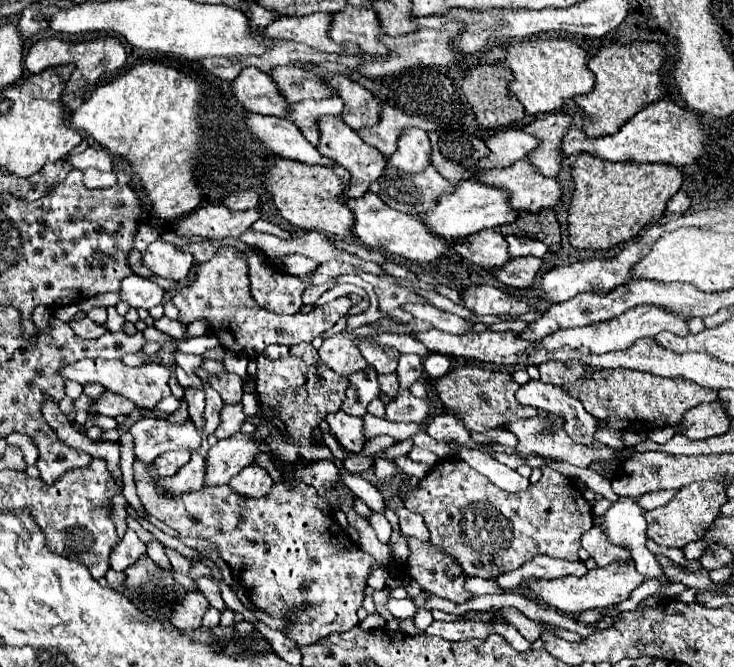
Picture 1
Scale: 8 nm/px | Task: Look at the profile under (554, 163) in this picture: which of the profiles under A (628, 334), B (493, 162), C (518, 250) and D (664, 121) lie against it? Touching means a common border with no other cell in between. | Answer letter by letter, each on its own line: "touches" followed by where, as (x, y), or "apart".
A: apart
B: touches (533, 136)
C: apart
D: touches (561, 141)

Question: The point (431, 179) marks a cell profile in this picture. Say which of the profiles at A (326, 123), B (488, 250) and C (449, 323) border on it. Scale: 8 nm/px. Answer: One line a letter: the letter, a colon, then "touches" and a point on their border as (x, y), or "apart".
A: touches (377, 177)
B: apart
C: apart

